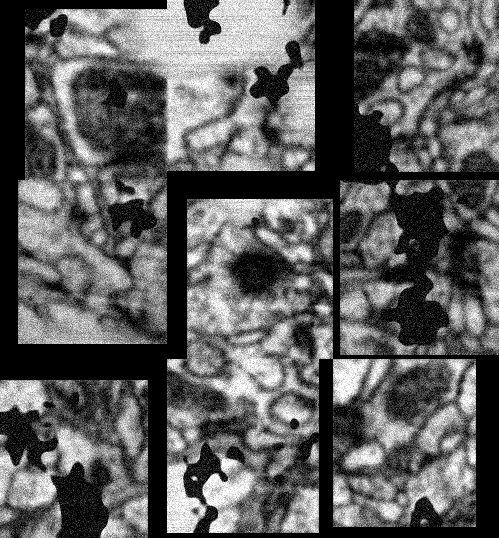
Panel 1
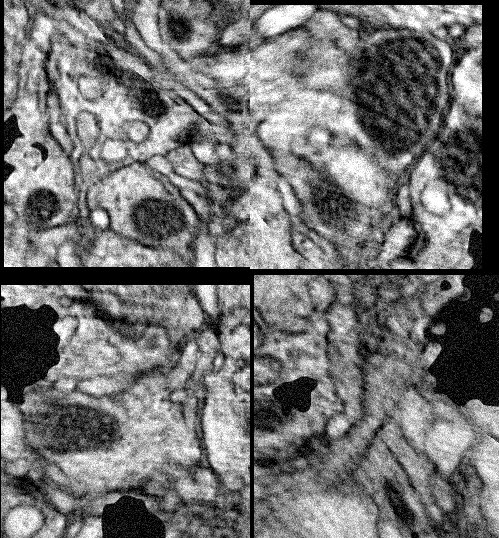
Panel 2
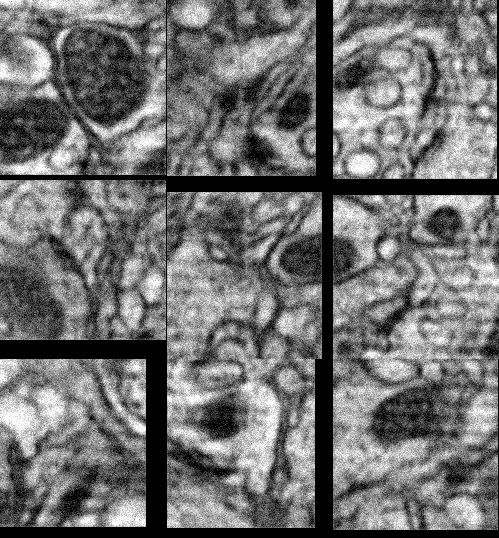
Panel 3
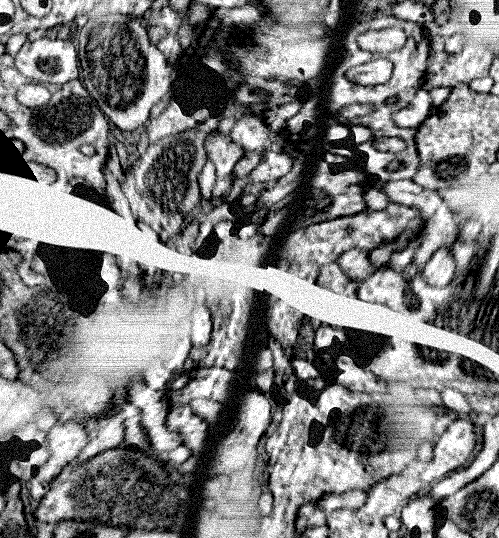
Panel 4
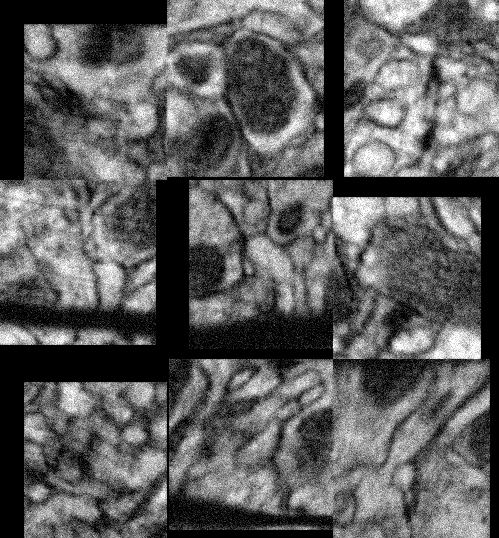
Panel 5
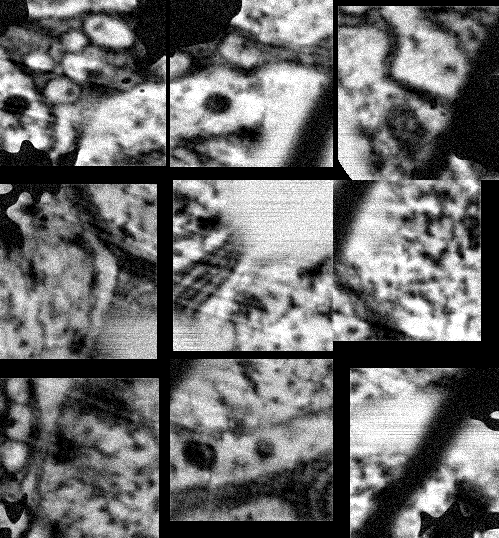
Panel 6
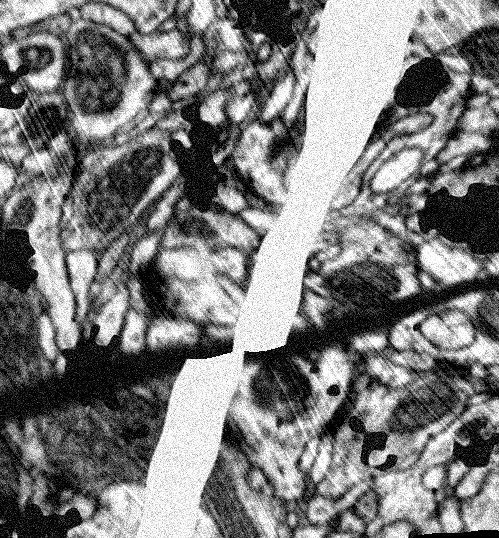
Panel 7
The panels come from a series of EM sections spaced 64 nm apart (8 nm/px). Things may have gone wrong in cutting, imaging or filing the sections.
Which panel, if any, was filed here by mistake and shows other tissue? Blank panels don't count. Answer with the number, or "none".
6

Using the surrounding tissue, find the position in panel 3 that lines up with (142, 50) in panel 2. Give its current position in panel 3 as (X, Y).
(348, 22)

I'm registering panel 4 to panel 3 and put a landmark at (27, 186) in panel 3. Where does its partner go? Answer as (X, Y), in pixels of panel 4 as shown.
(63, 183)

